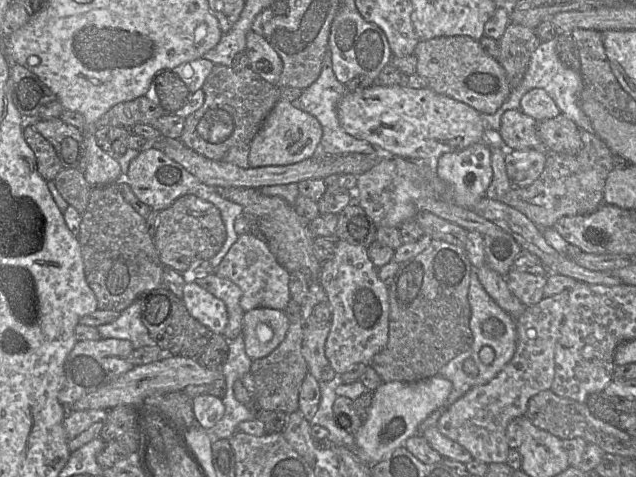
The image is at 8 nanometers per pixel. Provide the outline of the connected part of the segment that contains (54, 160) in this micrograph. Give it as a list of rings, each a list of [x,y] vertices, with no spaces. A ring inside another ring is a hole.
[[[31,126],[23,129],[23,137],[34,152],[38,173],[45,181],[54,180],[62,166],[53,146]]]

